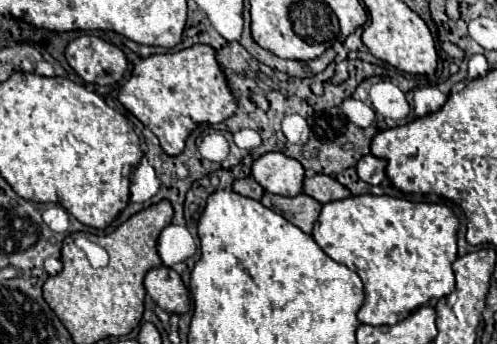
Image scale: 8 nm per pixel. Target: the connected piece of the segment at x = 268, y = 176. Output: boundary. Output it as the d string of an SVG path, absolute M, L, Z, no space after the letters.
M269 152L253 162L251 176L271 194L297 196L303 186L305 170L295 158L281 152Z

